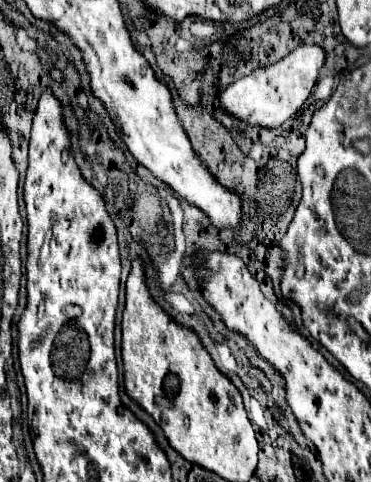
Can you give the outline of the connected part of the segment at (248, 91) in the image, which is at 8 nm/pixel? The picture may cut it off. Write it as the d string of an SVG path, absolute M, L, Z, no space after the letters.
M317 44L299 46L291 54L281 58L279 62L265 66L265 68L257 68L249 76L239 78L233 84L229 84L219 96L221 106L231 116L245 120L249 124L277 128L285 120L289 120L305 104L305 100L313 94L317 76L321 72L321 68L325 66L325 62L327 62L325 48L321 48Z

